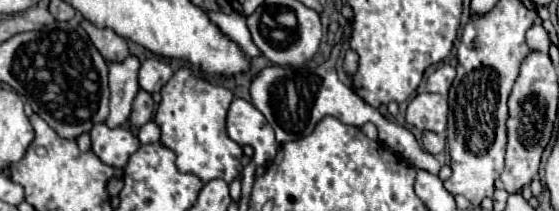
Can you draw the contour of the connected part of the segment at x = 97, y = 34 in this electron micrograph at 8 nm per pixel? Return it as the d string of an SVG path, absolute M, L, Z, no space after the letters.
M82 21L82 27L108 63L120 63L130 55L126 41L122 37L118 37L112 29L98 29L90 21Z

